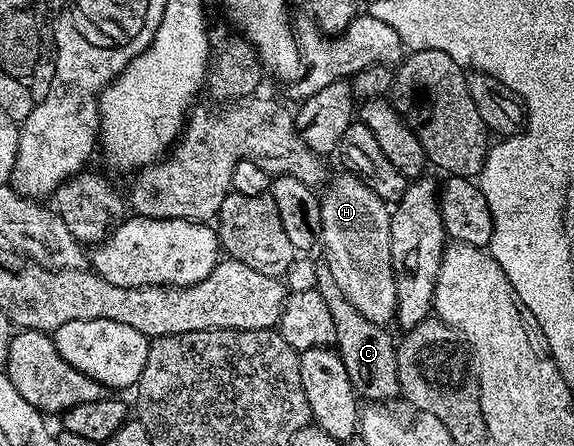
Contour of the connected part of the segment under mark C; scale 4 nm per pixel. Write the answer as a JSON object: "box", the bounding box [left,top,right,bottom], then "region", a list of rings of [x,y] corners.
{"box":[316,266,401,404],"region":[[[322,266],[317,272],[316,292],[327,302],[327,310],[331,310],[331,318],[335,318],[335,334],[337,335],[336,351],[341,354],[341,361],[347,370],[353,389],[362,401],[375,404],[393,402],[401,396],[399,374],[397,373],[397,350],[395,340],[385,333],[382,325],[371,322],[351,306],[351,302],[343,294],[343,290],[333,277],[328,267]]]}

